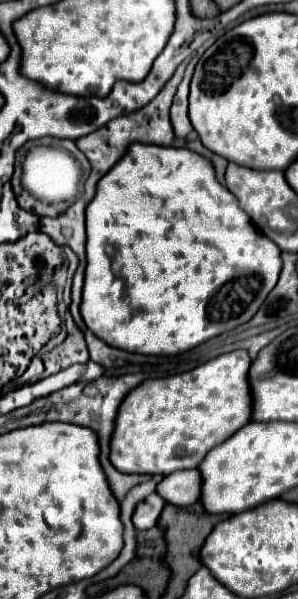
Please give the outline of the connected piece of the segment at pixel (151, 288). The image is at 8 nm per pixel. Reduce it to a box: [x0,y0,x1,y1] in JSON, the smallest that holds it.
[82,143,280,355]

